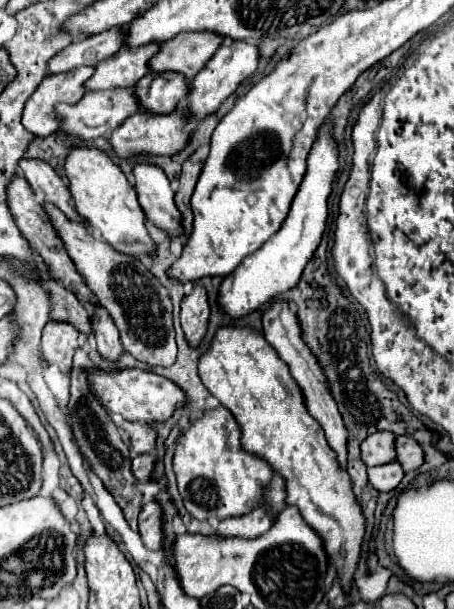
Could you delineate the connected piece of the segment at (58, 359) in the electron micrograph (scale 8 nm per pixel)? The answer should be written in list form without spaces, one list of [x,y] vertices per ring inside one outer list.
[[[49,321],[43,327],[41,353],[49,365],[57,365],[63,373],[71,369],[75,351],[79,349],[79,331],[69,323]]]

